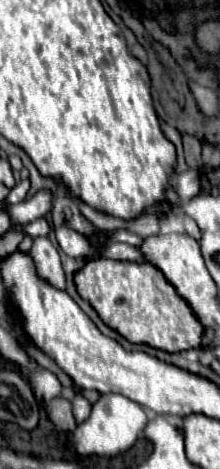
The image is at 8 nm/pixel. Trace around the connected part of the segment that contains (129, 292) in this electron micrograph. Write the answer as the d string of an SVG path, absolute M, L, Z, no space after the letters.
M87 258L73 276L77 294L89 302L99 318L125 340L147 344L165 352L193 350L201 346L203 328L185 300L161 276L161 270L147 262L119 262L109 258Z

